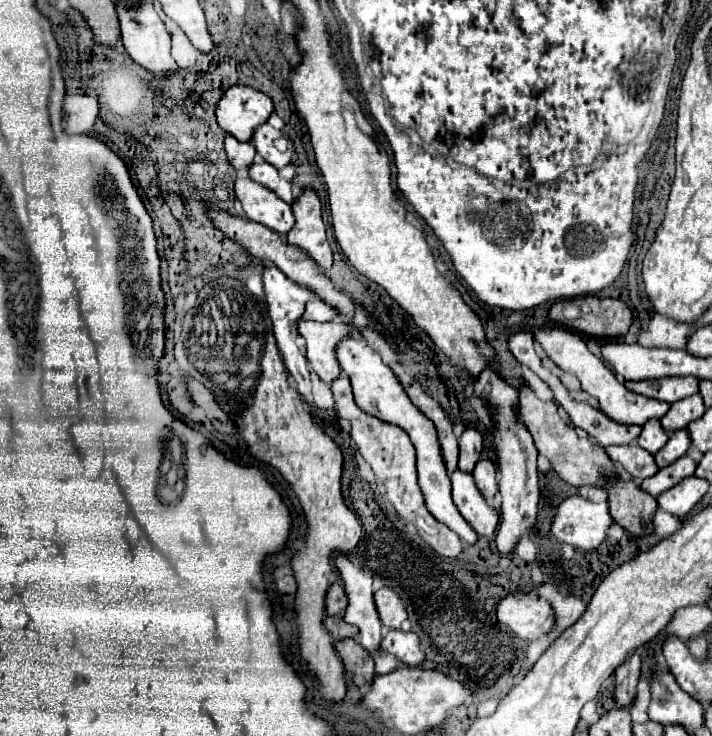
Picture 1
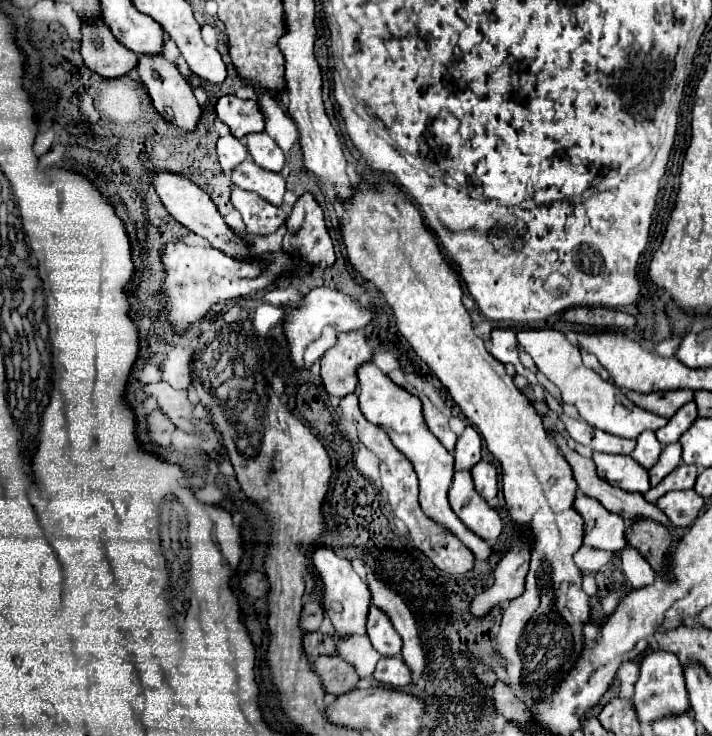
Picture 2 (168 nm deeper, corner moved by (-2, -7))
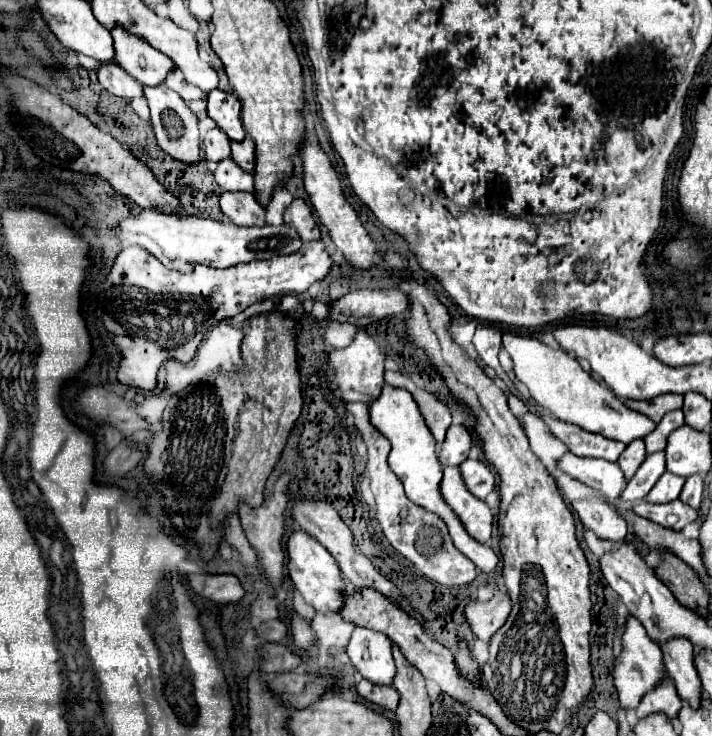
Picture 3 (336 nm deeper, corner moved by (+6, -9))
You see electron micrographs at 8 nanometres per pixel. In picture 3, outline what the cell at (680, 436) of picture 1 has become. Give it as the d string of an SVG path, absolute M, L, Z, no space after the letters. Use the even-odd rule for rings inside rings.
M654 452L652 456L646 456L646 462L638 468L638 472L626 484L622 492L622 500L628 500L628 502L642 500L664 472L666 472L664 452Z

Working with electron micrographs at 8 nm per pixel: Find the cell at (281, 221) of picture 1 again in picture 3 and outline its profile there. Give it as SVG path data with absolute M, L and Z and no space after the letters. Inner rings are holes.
M222 192L220 208L236 226L266 226L266 208L260 202L256 202L254 194L248 194L248 192Z

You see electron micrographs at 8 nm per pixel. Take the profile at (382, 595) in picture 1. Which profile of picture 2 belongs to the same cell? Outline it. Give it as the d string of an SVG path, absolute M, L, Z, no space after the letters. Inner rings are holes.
M370 606L370 614L368 614L368 622L366 622L366 634L372 642L372 646L384 658L392 658L392 656L400 654L402 640L400 640L398 632L392 628L388 616L384 616L384 612L378 610L376 606Z

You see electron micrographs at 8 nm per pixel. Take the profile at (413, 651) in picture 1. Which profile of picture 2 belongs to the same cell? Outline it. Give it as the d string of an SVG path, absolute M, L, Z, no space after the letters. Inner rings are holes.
M400 656L380 658L376 664L376 670L374 670L374 678L386 686L404 688L406 684L410 684L410 670Z

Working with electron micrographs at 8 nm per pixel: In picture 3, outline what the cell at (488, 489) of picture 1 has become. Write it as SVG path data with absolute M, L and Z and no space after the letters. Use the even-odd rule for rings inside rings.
M466 460L466 462L462 462L460 472L462 472L466 488L476 498L484 500L494 490L494 484L496 484L494 474L492 474L492 470L484 462L480 462L480 460Z

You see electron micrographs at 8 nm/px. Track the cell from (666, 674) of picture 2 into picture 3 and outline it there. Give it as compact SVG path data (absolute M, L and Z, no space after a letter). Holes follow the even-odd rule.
M628 618L628 626L622 634L622 654L616 658L616 668L614 668L614 686L620 696L620 708L624 710L636 710L640 704L642 696L650 690L654 690L662 680L664 680L664 660L662 660L662 650L658 644L654 644L644 626L636 618Z

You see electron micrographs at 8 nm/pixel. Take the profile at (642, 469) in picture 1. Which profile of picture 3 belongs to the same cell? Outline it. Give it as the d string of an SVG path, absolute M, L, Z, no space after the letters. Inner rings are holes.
M566 452L558 460L558 468L570 474L572 478L584 482L586 486L602 492L608 502L620 498L626 488L624 472L616 462L600 460L600 458L580 458L572 452Z

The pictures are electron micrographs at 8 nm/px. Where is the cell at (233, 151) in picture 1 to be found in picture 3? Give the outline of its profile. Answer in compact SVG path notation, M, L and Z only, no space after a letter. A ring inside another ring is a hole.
M214 128L204 136L204 154L210 162L220 162L230 156L230 138L220 130Z

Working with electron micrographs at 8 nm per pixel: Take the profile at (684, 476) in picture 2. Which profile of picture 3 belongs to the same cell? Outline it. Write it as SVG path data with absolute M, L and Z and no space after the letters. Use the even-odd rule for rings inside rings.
M664 472L664 476L660 476L660 480L654 484L654 488L648 492L646 500L648 502L672 502L680 496L682 486L684 486L684 478L682 476L674 476L672 472Z

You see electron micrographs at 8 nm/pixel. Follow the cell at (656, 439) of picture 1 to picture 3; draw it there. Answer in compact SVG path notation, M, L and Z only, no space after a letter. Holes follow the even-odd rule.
M638 438L638 440L630 442L630 444L626 446L626 450L620 454L620 458L618 458L618 466L622 468L624 476L630 480L630 478L636 474L638 466L644 462L644 458L646 458L644 440Z

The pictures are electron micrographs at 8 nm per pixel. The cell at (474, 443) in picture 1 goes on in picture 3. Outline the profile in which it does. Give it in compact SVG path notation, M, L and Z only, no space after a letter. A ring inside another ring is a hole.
M452 424L448 428L448 434L444 440L440 458L438 458L440 464L442 466L460 466L468 458L470 446L472 446L472 436L470 436L468 428L460 426L460 424Z

